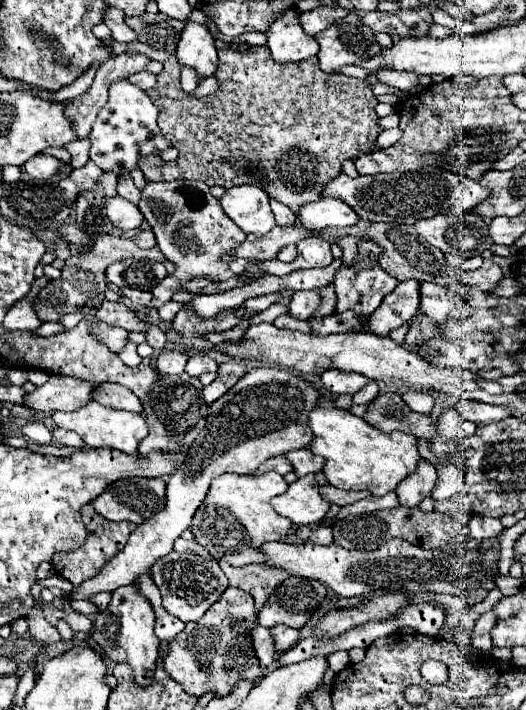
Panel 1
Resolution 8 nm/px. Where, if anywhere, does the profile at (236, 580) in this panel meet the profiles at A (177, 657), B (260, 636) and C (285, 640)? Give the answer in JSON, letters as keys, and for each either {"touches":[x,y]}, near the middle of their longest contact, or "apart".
{"A":{"touches":[248,593]},"B":"apart","C":"apart"}

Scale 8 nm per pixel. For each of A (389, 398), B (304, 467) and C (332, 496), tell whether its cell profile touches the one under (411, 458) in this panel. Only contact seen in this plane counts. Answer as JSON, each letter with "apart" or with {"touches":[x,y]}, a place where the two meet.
{"A":{"touches":[391,431]},"B":{"touches":[317,456]},"C":{"touches":[349,489]}}

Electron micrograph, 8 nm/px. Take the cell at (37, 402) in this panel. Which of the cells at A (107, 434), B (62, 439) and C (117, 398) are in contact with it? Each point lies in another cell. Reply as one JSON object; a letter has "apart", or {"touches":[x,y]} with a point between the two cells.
{"A":{"touches":[74,409]},"B":"apart","C":{"touches":[95,390]}}

